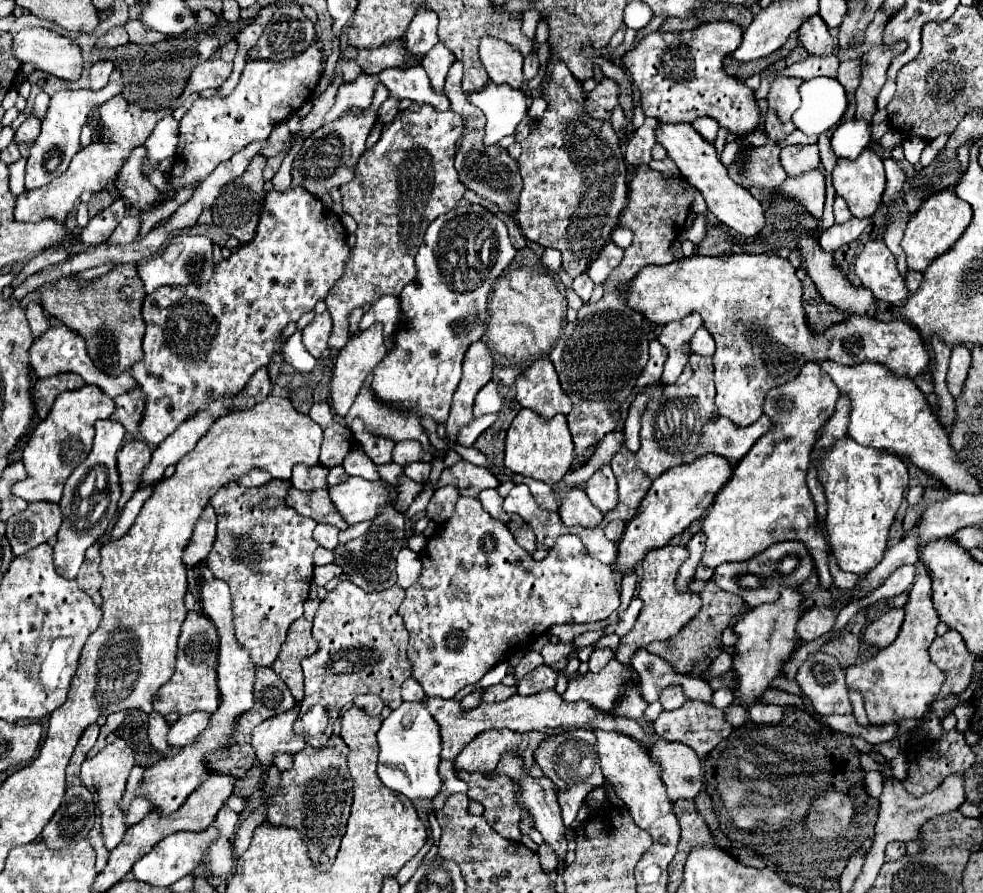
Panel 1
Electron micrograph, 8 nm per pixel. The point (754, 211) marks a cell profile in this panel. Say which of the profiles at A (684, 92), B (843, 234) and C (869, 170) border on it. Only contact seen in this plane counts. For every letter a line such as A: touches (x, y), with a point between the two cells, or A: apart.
A: touches (676, 122)
B: apart
C: apart

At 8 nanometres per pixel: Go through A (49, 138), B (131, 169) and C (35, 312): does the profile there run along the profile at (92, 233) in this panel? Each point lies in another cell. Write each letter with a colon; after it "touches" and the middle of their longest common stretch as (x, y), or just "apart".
A: apart
B: touches (125, 198)
C: apart

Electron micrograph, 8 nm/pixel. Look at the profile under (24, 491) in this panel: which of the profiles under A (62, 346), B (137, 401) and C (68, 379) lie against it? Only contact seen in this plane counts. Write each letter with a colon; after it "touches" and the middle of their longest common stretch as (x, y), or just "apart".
A: touches (101, 390)
B: touches (114, 408)
C: touches (60, 394)

